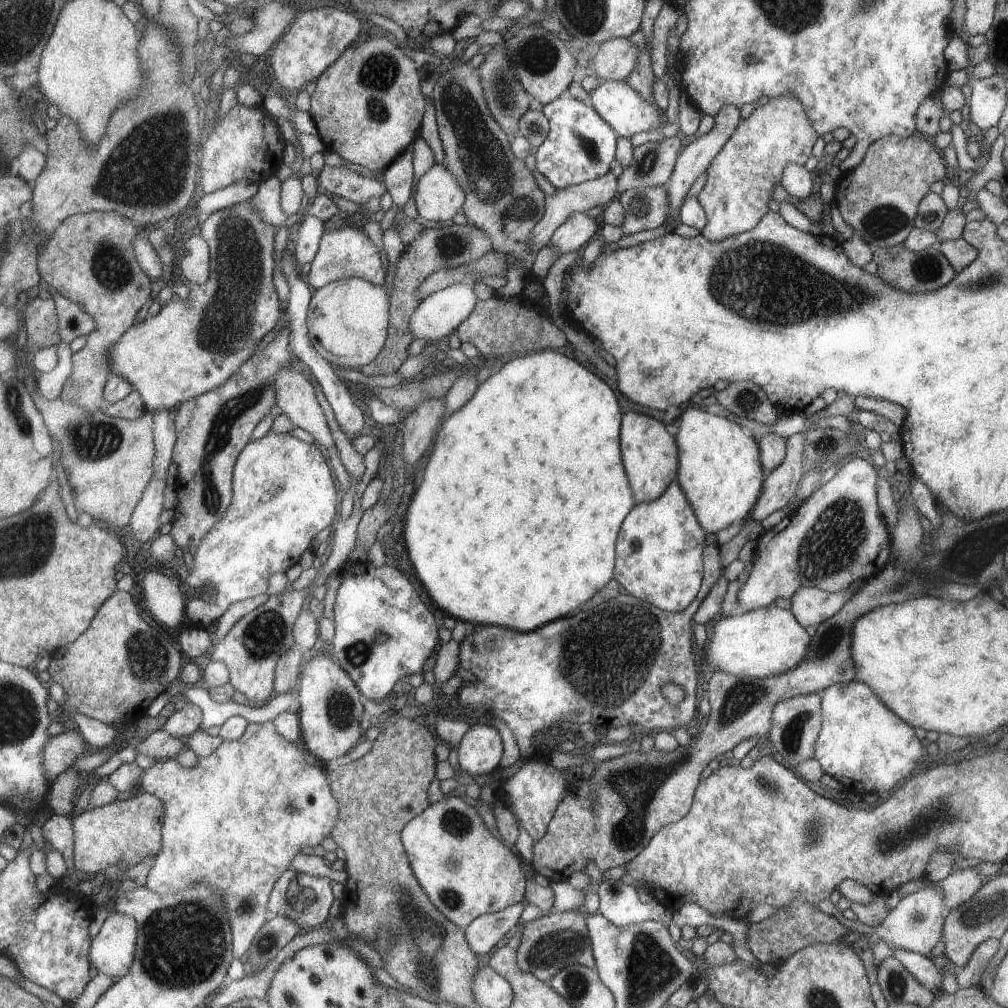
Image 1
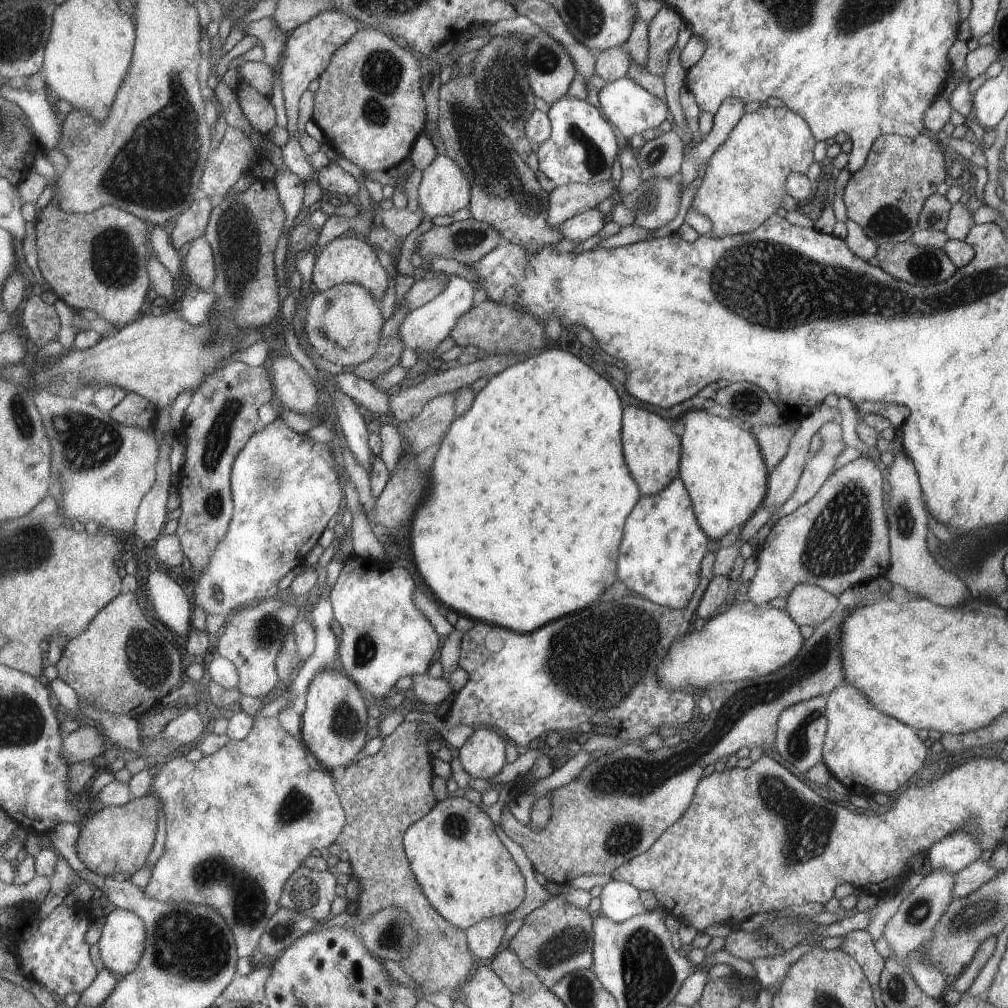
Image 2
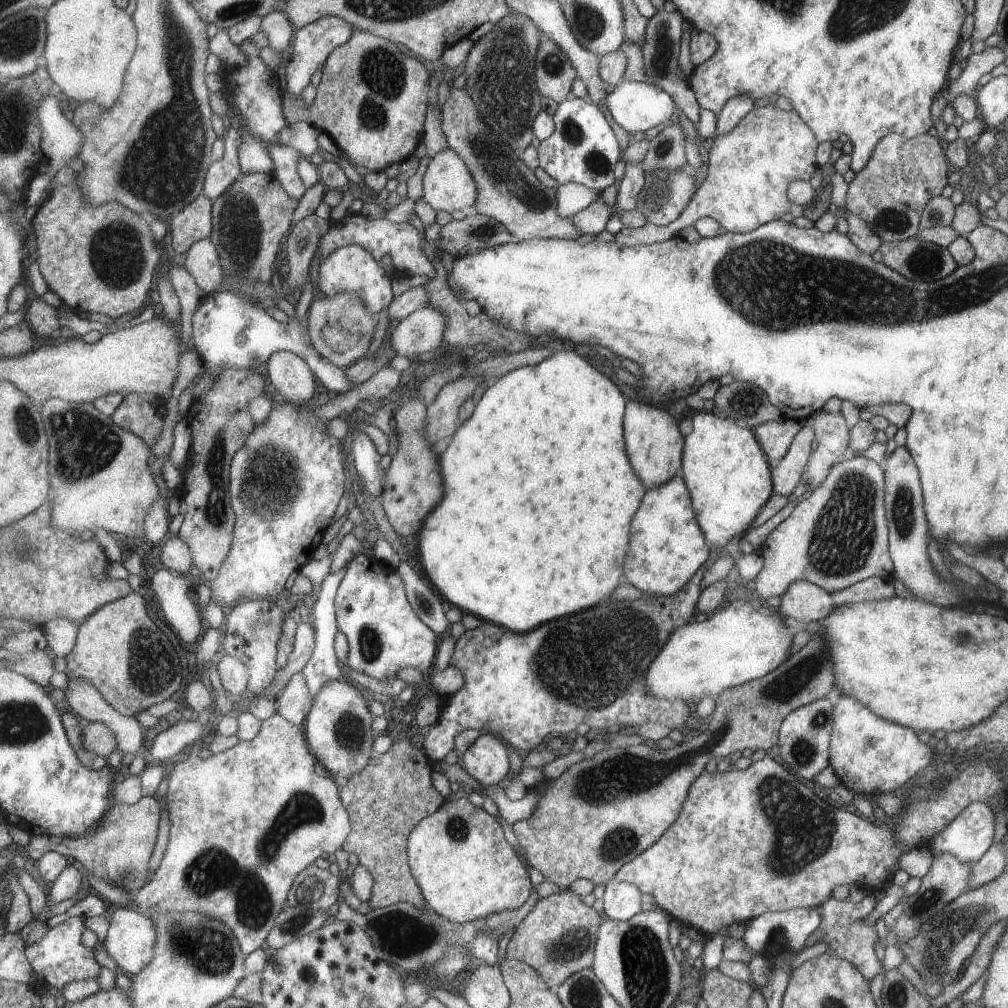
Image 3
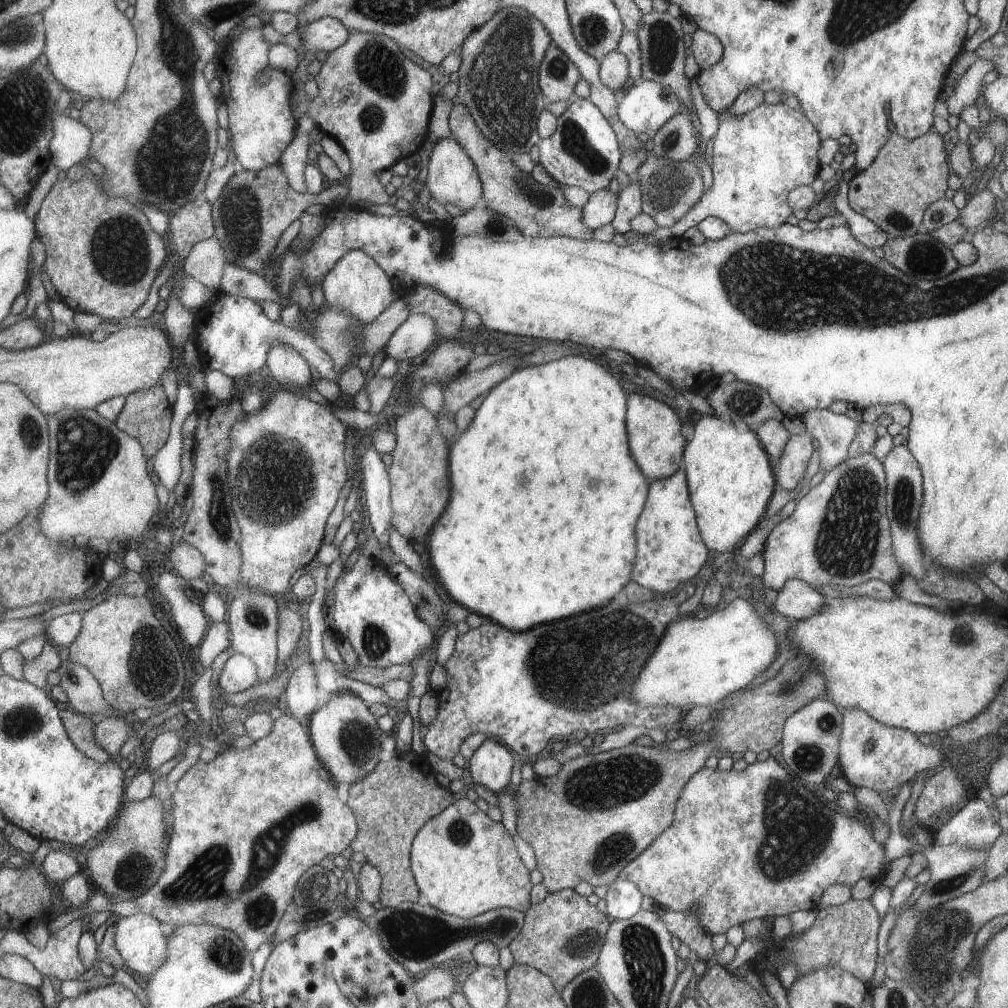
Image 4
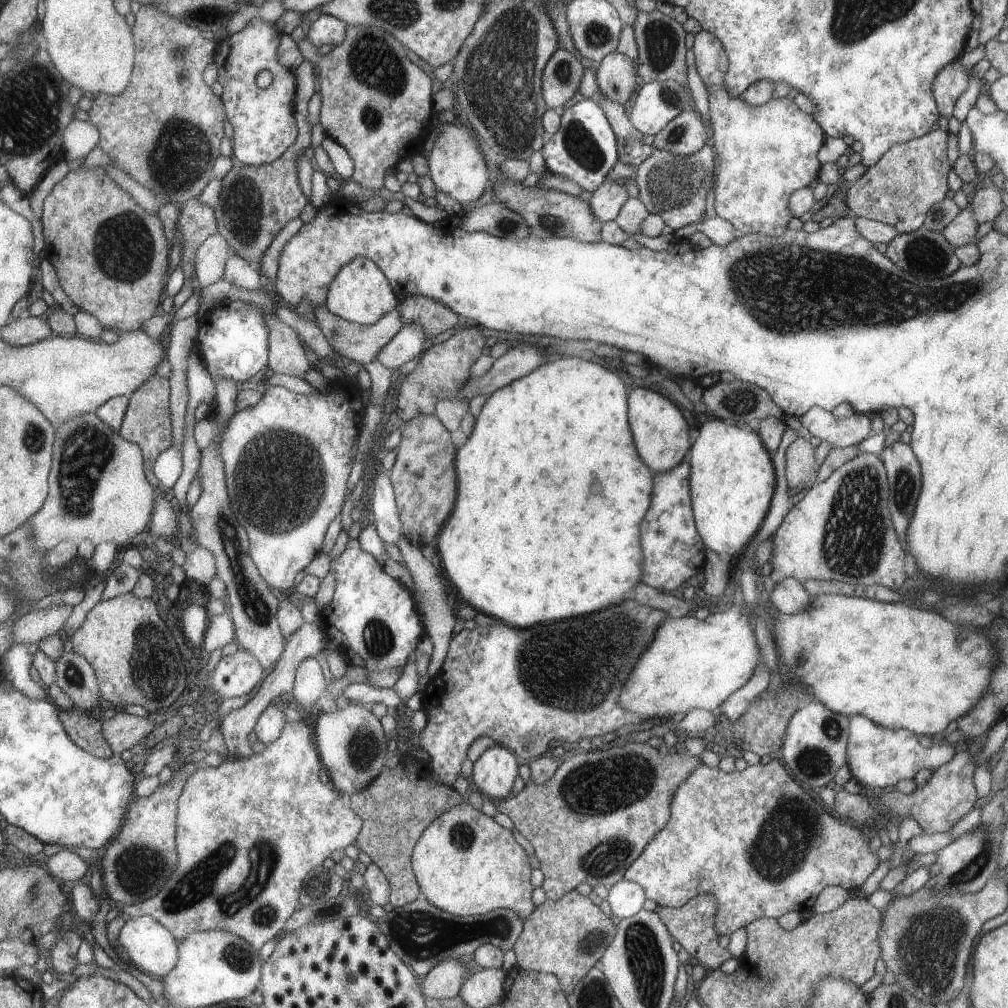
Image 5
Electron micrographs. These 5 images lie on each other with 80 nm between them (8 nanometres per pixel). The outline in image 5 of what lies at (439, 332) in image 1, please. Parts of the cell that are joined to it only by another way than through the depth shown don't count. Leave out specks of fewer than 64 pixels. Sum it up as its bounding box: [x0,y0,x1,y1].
[375,325,428,369]

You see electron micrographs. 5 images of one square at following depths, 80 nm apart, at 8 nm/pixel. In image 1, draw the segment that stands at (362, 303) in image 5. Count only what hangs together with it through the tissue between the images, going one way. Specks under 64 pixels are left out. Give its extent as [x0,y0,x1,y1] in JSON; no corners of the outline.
[305,226,383,290]

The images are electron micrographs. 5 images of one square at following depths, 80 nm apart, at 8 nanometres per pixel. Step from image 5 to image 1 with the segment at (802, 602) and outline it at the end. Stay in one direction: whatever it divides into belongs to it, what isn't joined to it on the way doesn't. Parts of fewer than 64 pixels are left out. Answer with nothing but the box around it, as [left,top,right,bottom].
[789,579,864,627]

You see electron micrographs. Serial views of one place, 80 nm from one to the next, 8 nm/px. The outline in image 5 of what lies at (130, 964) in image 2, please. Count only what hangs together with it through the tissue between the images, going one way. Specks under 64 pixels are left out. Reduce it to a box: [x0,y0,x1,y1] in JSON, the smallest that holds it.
[119,915,178,978]

